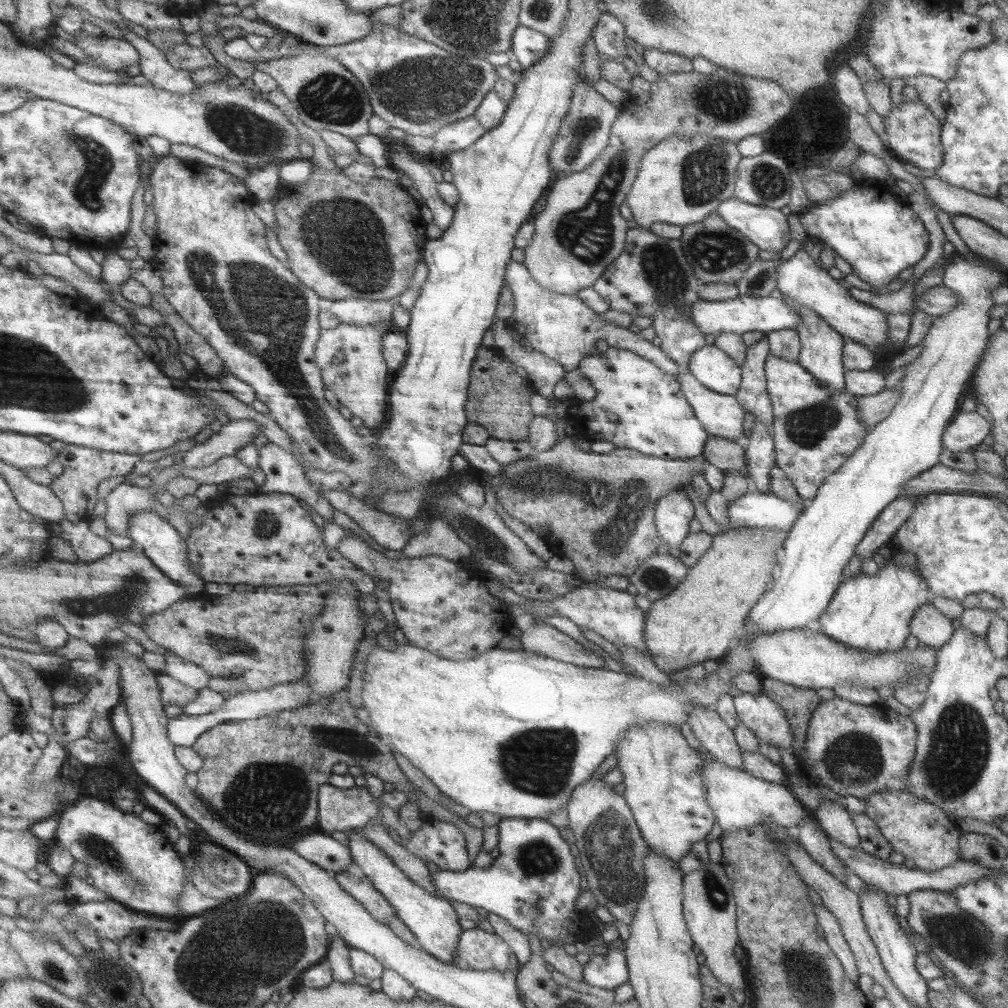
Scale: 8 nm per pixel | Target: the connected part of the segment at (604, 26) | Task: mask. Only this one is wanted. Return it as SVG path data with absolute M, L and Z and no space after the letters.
M602 12L592 34L599 58L611 58L622 63L622 59L627 58L624 48L626 37L623 24L613 14Z

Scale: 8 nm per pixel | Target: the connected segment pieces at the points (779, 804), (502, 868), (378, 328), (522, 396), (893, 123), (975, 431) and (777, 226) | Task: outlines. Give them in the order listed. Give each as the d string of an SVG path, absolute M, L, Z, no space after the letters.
M705 761L699 773L701 783L705 784L707 791L707 805L711 807L722 832L739 830L743 826L753 826L767 820L794 832L795 828L799 828L799 821L811 815L787 786L755 778L742 768L731 768L717 761Z
M502 818L498 823L501 838L499 838L499 855L491 868L473 866L463 872L452 870L437 870L433 874L433 884L437 886L439 894L445 899L451 898L455 902L465 902L471 906L483 907L487 912L492 912L509 924L523 931L525 935L539 935L541 939L558 940L562 937L573 936L574 940L597 940L592 934L586 920L585 913L577 910L577 898L579 898L579 870L573 856L571 846L562 834L562 830L547 819L534 818Z
M391 319L364 327L343 323L335 329L322 330L316 352L326 388L372 431L383 427L389 419L391 367L383 352L383 338L393 330L396 330L396 326Z
M481 346L475 364L473 365L472 380L466 404L467 416L470 423L479 423L490 432L493 437L501 440L529 440L531 437L531 421L535 414L531 410L531 396L536 392L535 386L528 376L521 377L515 369L516 364L499 352L495 346Z
M913 99L903 101L893 105L883 119L885 127L883 138L886 139L887 150L902 162L910 163L923 170L933 170L941 166L943 161L943 150L940 144L940 129L942 124L937 121L935 116L929 111L929 107L923 101Z
M959 411L945 426L941 436L943 448L951 452L967 452L989 434L989 421L974 411Z
M731 197L714 210L721 220L746 236L759 250L781 252L789 242L788 220L779 209L755 206Z

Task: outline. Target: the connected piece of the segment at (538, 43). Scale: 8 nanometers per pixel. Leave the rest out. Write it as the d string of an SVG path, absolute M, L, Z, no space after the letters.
M519 26L514 34L511 54L523 68L531 68L544 60L550 54L551 48L550 36L527 26Z

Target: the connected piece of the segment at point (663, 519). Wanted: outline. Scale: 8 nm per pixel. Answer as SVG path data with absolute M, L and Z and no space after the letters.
M681 487L657 498L654 524L662 544L669 547L669 555L680 555L678 547L689 534L688 524L693 515L693 504Z

